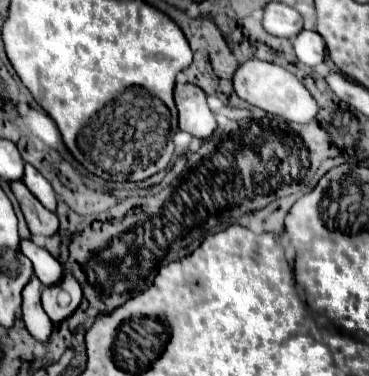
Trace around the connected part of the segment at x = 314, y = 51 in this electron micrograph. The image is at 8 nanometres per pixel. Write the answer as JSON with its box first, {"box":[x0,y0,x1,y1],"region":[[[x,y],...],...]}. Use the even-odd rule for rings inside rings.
{"box":[294,30,326,68],"region":[[[302,30],[294,40],[294,50],[298,60],[312,68],[324,62],[324,48],[326,48],[326,42],[318,32]]]}

